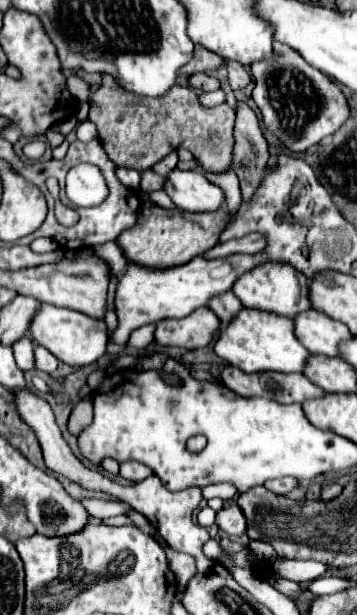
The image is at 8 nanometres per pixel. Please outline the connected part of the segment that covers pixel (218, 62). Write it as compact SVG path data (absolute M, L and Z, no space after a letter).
M195 45L195 51L193 51L193 57L187 65L183 65L179 69L179 73L183 75L193 75L193 73L211 73L215 69L219 69L223 63L227 63L227 59L219 57L217 53L205 49L203 45Z

